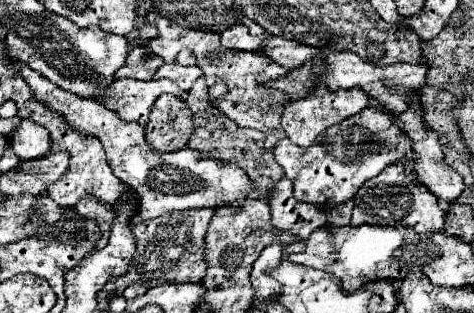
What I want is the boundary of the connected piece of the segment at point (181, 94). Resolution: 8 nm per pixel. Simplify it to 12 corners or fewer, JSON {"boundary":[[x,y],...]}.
{"boundary":[[116,79],[98,101],[144,127],[156,97],[188,95],[170,79]]}

